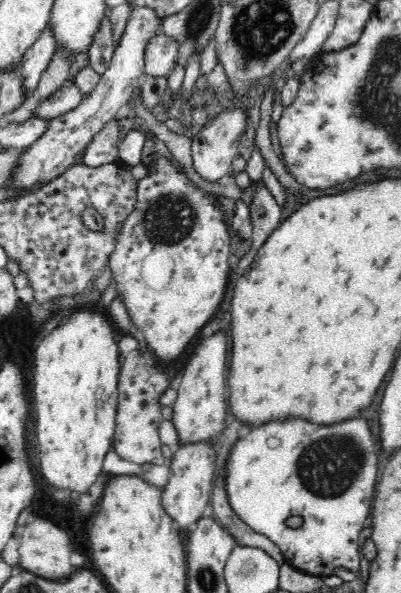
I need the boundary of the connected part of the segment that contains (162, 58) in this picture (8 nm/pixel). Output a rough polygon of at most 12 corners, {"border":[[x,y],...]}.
{"border":[[163,33],[144,49],[144,72],[167,77],[178,54],[177,42]]}

